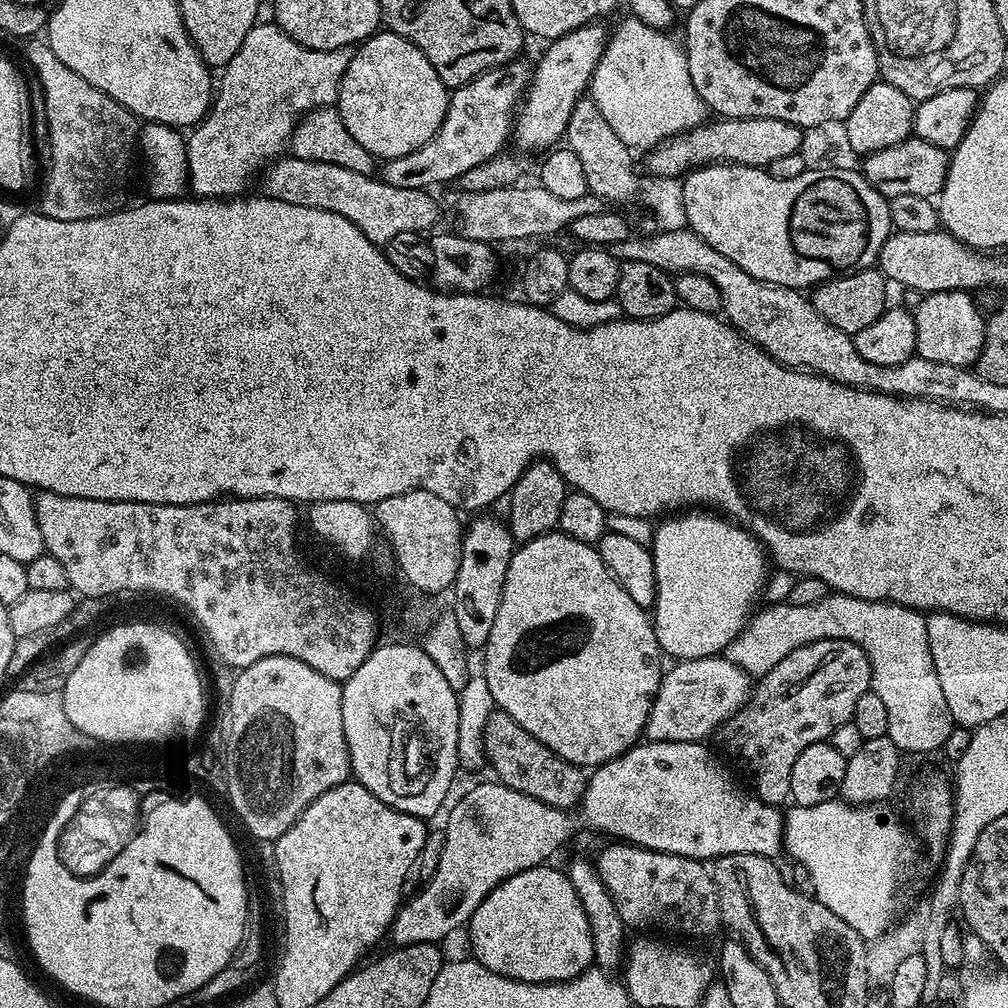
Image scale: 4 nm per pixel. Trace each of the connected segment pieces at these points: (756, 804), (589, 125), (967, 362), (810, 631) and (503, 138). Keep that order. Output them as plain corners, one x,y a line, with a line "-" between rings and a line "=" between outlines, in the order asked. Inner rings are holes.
648,740
647,742
637,742
623,752
618,758
614,758
608,764
599,765
587,777
587,787
579,800
578,811
580,816
596,832
605,832
608,838
615,838
620,842
637,844
640,848
649,848
655,852
669,852
678,854
686,858
703,860
705,862
715,861
717,856
733,856
734,854
750,854
751,856
766,856
776,858
781,855
784,848
784,818
785,813
775,804
762,802
755,796
743,783
739,784
718,761
712,757
712,752
708,749
709,745
704,742
691,740
690,742
662,742
661,740
=
581,98
574,106
574,111
570,113
570,122
566,122
566,130
563,139
566,146
570,150
574,150
574,154
578,154
578,159
582,162
582,167
586,173
586,186
589,188
591,195
597,196
608,202
633,202
639,195
639,186
641,177
636,176
636,172
632,169
633,149
626,146
626,142
622,142
622,138
618,138
618,134
614,134
612,127
607,124
606,118
602,118
602,110
598,110
598,106
590,98
=
942,290
919,297
920,305
914,308
916,317
916,355
929,362
946,362
946,366
972,368
984,341
985,317
975,304
973,293
962,290
=
829,594
822,602
813,602
810,606
794,606
785,603
769,603
760,613
757,611
745,623
744,629
730,642
726,657
734,662
748,676
759,678
765,676
786,654
819,640
849,640
857,644
866,654
872,667
872,687
870,689
878,698
882,698
888,714
888,736
901,753
936,752
944,747
946,738
953,730
952,715
942,695
942,685
934,670
934,658
930,658
930,642
926,634
926,616
923,611
907,608
901,604
889,604
887,600
863,600
853,596
=
517,58
500,68
491,68
489,72
455,89
449,95
448,113
434,138
430,138
426,146
410,150
410,154
383,161
378,172
379,179
402,189
432,190
435,184
457,181
466,170
500,155
509,143
518,105
528,90
530,68
522,61

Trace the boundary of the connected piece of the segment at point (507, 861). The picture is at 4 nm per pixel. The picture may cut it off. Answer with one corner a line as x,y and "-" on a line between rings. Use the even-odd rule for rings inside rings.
499,782
474,785
450,808
447,809
448,821
442,825
444,849
438,862
438,870
419,889
421,892
413,900
403,901
402,907
392,919
390,936
391,939
396,939
397,945
444,942
455,928
463,929
467,925
468,919
474,914
474,910
478,910
490,890
494,890
503,880
514,874
547,865
551,861
548,859
571,838
572,831
576,828
576,820
571,816
571,811
547,805
538,798
519,793

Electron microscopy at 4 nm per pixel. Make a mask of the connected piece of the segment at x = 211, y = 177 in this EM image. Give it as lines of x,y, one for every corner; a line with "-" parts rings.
258,22
250,30
250,34
246,34
246,39
243,40
242,46
238,46
238,54
234,54
234,58
230,58
230,62
223,65
221,76
218,76
218,83
214,88
214,99
212,107
208,109
207,116
195,125
187,133
186,143
186,162
188,163
188,188
191,195
196,198
205,200
214,200
217,198
231,198
247,193
249,191
248,183
257,179
258,173
269,162
277,159
289,147
292,131
296,129
297,119
304,115
305,112
312,112
316,108
327,108
335,105
340,98
340,83
346,74
346,66
350,66
352,61
352,48
339,48
338,50
314,50
302,46
298,42
294,42
294,38
290,38
290,34
286,34
280,29
280,25
275,22

